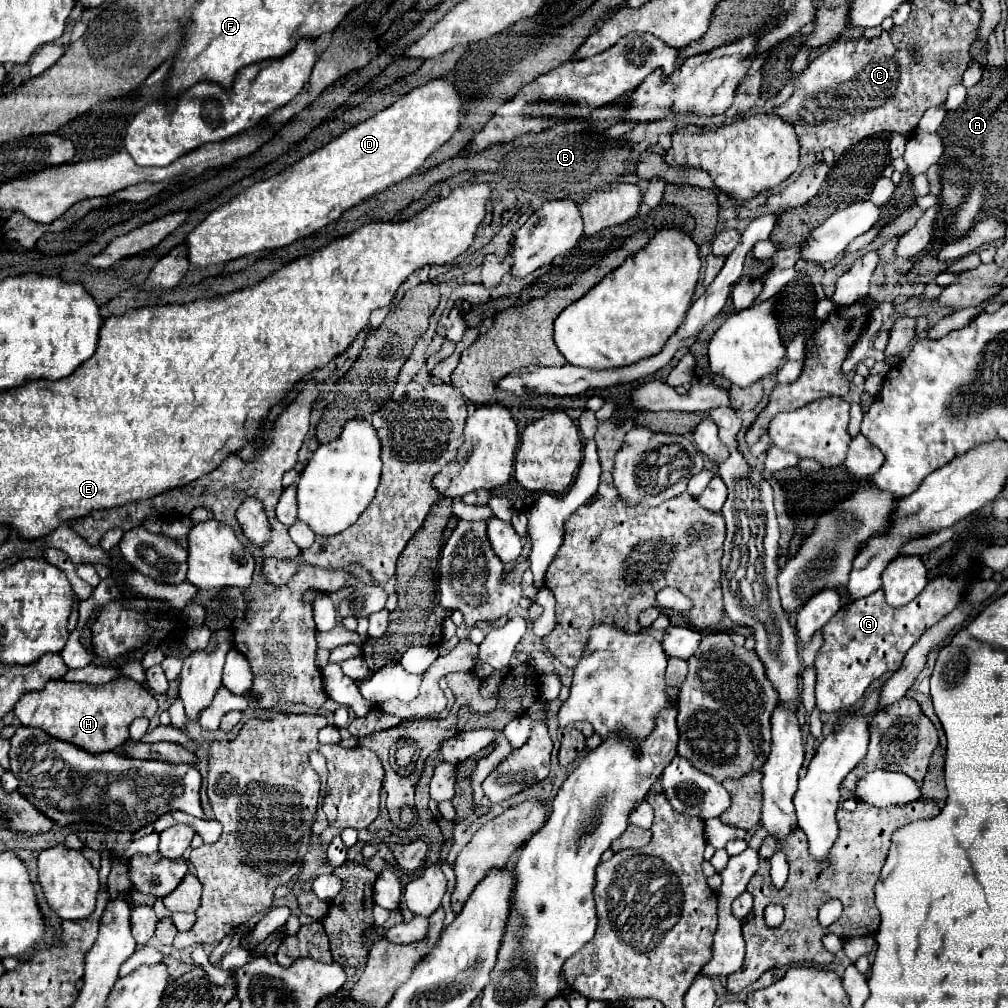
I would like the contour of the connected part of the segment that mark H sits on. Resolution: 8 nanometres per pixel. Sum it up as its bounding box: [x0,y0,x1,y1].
[14,676,156,754]

